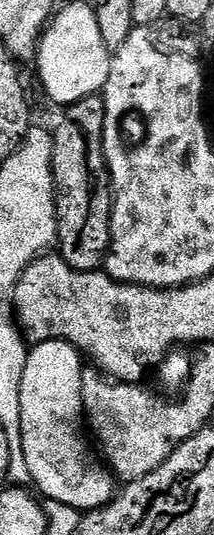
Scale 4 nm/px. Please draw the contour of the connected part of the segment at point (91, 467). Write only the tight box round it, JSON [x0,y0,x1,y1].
[21,341,117,512]

